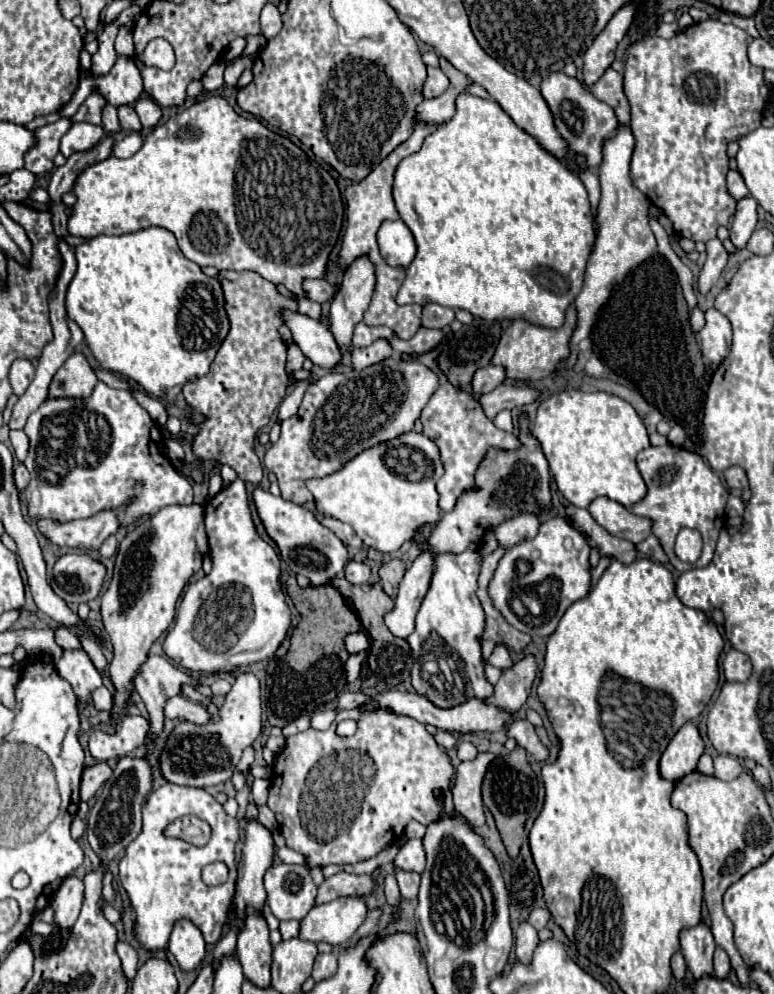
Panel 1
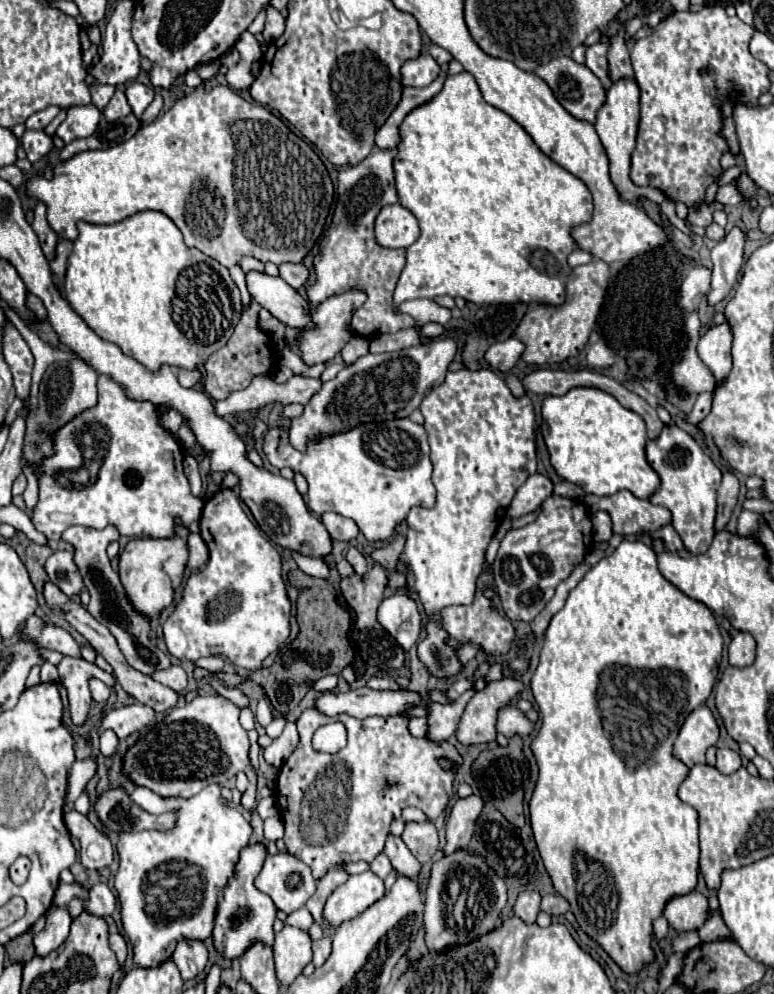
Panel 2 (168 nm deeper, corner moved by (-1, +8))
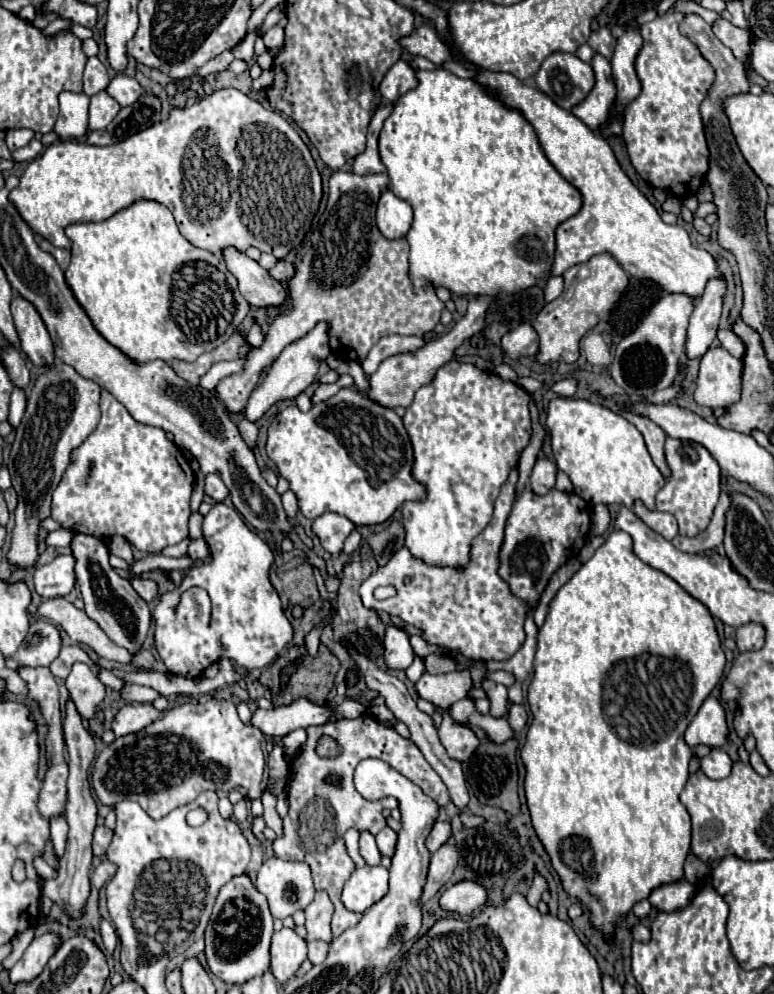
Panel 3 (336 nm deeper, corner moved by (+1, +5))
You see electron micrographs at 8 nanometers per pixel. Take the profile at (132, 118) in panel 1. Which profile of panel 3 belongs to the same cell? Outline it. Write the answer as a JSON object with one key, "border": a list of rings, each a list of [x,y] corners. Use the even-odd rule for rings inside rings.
{"border":[[[106,91],[92,95],[90,111],[88,111],[88,129],[96,131],[96,129],[108,127],[108,123],[112,123],[118,111],[120,111],[120,105]]]}

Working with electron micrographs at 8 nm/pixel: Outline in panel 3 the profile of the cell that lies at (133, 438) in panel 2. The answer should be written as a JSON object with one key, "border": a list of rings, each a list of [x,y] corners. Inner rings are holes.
{"border":[[[108,391],[100,399],[102,419],[96,431],[72,453],[72,465],[66,469],[60,485],[52,497],[52,519],[62,523],[64,529],[86,533],[96,539],[114,535],[126,537],[136,549],[146,553],[160,553],[168,545],[176,545],[188,537],[190,497],[194,487],[194,471],[184,459],[182,451],[168,441],[166,433],[158,427],[138,423],[124,411]]]}

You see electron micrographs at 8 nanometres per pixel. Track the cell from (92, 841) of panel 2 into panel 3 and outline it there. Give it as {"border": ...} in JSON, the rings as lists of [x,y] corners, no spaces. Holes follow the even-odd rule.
{"border":[[[98,827],[96,831],[94,831],[94,843],[92,843],[92,849],[94,849],[94,855],[96,857],[102,857],[104,853],[106,853],[106,849],[108,849],[108,845],[110,845],[110,841],[112,841],[112,831],[108,829],[108,827]]]}

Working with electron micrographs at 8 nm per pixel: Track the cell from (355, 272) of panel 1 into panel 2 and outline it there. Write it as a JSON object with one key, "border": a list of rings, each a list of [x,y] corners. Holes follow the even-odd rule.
{"border":[[[354,288],[354,290],[348,290],[348,292],[342,292],[338,296],[330,296],[328,300],[324,300],[316,312],[312,314],[312,322],[316,324],[316,328],[312,332],[302,332],[302,338],[300,338],[300,352],[302,352],[302,358],[306,364],[316,364],[316,362],[328,362],[330,358],[334,358],[342,348],[344,344],[350,340],[350,320],[352,320],[352,314],[356,312],[358,306],[362,306],[366,302],[366,292]]]}

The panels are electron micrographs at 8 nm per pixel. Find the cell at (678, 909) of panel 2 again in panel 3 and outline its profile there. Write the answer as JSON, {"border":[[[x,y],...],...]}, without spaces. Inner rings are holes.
{"border":[[[676,881],[668,885],[656,887],[648,901],[658,909],[658,911],[676,911],[680,907],[686,907],[694,895],[694,885],[688,881]]]}

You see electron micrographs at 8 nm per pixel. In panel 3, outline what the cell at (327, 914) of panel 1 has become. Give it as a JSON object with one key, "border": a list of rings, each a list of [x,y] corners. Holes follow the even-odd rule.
{"border":[[[364,865],[352,873],[342,891],[342,903],[350,911],[366,911],[388,893],[388,869]]]}

